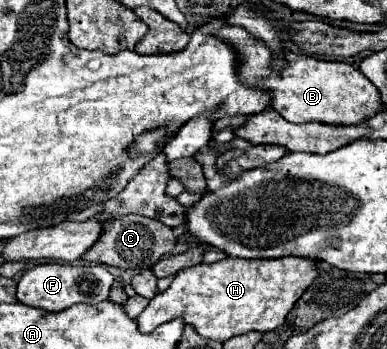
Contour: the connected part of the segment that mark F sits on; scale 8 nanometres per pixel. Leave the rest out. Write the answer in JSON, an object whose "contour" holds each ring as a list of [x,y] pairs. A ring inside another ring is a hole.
{"contour":[[[37,264],[23,272],[17,284],[17,300],[43,308],[47,312],[61,312],[73,304],[99,304],[107,300],[113,276],[105,266],[71,266],[71,264]]]}

